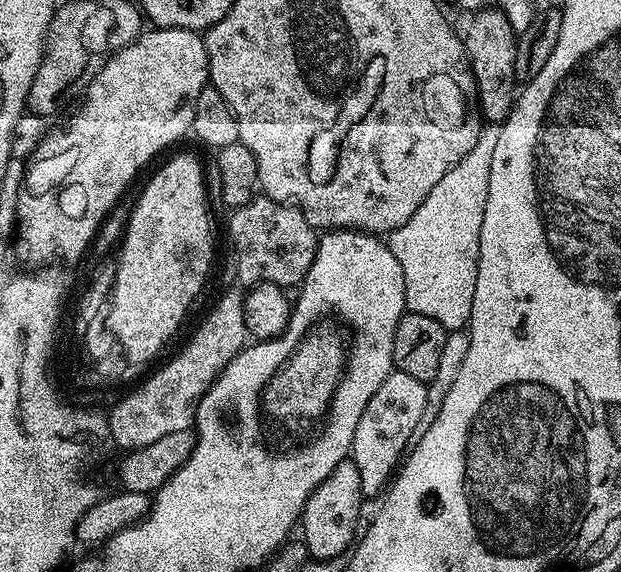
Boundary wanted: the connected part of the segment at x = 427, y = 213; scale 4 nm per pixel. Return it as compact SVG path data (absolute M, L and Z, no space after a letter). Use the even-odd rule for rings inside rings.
M485 126L478 141L474 141L474 149L426 193L426 201L414 209L410 221L386 239L394 257L398 257L398 265L402 265L405 308L422 313L422 317L434 317L445 332L467 328L474 305L482 217L490 189L490 161L494 157L494 145L498 145L499 132L499 126Z

